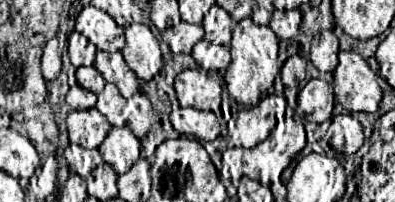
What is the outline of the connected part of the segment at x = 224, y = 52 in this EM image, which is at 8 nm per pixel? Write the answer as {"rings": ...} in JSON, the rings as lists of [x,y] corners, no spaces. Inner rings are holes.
{"rings":[[[199,41],[193,47],[191,55],[197,61],[197,65],[207,69],[207,71],[225,71],[231,63],[229,47],[213,45],[213,43],[207,43],[207,41]]]}

